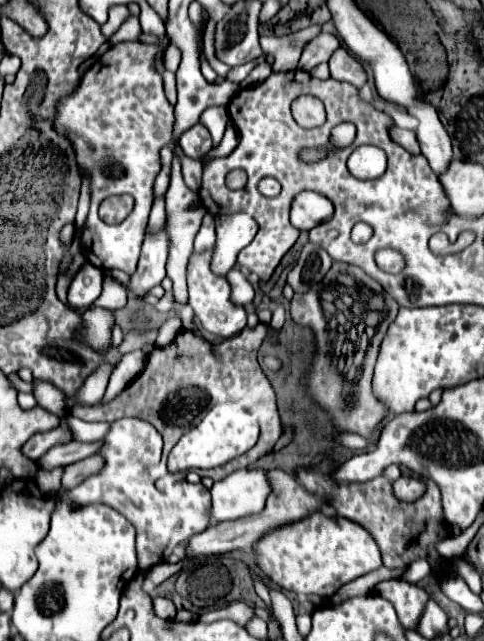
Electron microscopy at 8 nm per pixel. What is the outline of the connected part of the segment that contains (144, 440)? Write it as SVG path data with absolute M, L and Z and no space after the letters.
M123 419L121 425L111 425L109 433L105 435L105 447L99 455L105 457L105 469L99 475L93 475L85 479L81 485L69 491L71 499L75 499L79 505L91 505L91 503L103 503L119 511L137 531L137 559L139 559L139 573L147 571L149 567L167 561L167 557L173 553L173 549L187 541L191 535L205 531L211 523L211 493L203 485L191 485L187 481L173 483L173 477L169 471L161 471L161 449L163 441L159 431L151 427L151 423L141 419Z

